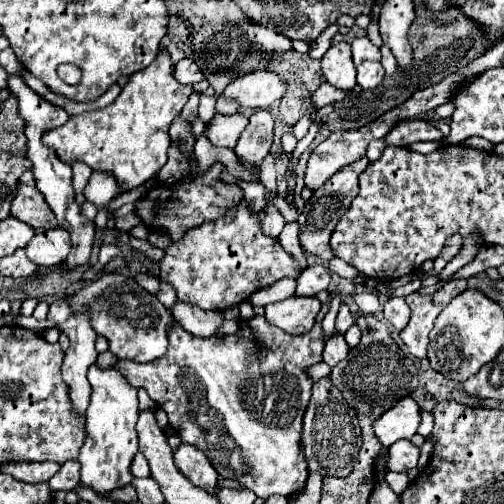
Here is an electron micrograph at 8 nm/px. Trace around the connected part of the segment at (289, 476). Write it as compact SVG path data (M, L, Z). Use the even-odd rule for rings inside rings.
M255 315L249 320L242 320L242 327L236 335L228 335L224 339L200 339L188 333L178 321L172 321L168 339L170 347L164 357L152 363L118 361L116 369L132 387L144 387L148 391L150 399L168 413L170 425L174 429L178 425L180 439L198 447L212 461L218 473L242 473L240 483L262 499L276 494L288 497L304 487L308 479L308 465L300 445L300 427L312 393L312 381L304 369L322 361L322 329L314 327L306 335L294 337L270 325L264 316Z

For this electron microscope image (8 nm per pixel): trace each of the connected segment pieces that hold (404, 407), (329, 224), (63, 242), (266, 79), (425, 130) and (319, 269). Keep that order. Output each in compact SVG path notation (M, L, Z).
M404 397L392 409L388 409L374 425L374 431L384 447L400 439L410 439L420 425L420 405L414 397Z
M362 157L362 159L358 159L358 161L354 161L354 163L346 165L346 167L342 167L340 171L336 171L316 193L312 193L312 197L308 199L308 203L304 205L304 209L298 215L300 245L308 253L320 257L322 261L328 261L334 255L332 249L330 249L330 243L328 243L330 235L332 235L336 223L340 221L342 213L350 207L352 199L358 195L358 175L366 169L366 165L368 165L368 157Z
M54 227L44 233L38 233L26 245L28 259L38 263L38 267L54 267L64 263L70 253L70 235L64 227Z
M254 71L232 81L222 95L242 109L266 109L284 95L284 83L276 73Z
M408 119L408 121L398 123L384 137L384 143L406 147L414 141L440 141L440 139L442 139L442 133L432 123L428 123L426 119Z
M308 265L300 277L296 279L298 287L296 287L296 295L306 295L306 297L314 297L320 291L328 289L330 285L330 271L326 265Z

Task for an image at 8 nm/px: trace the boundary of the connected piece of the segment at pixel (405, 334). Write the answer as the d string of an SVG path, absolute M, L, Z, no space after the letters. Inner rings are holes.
M456 279L446 283L442 289L438 289L432 295L412 293L406 297L406 303L412 309L412 317L410 323L400 331L400 339L406 343L406 347L414 357L418 359L426 357L428 333L432 331L436 317L464 289L466 289L466 279Z

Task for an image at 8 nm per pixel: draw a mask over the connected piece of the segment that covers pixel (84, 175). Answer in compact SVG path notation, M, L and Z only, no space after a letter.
M72 163L70 167L72 167L72 171L74 171L74 179L72 179L74 191L76 191L76 193L82 193L84 185L88 183L88 177L90 177L92 169L90 169L86 163Z

